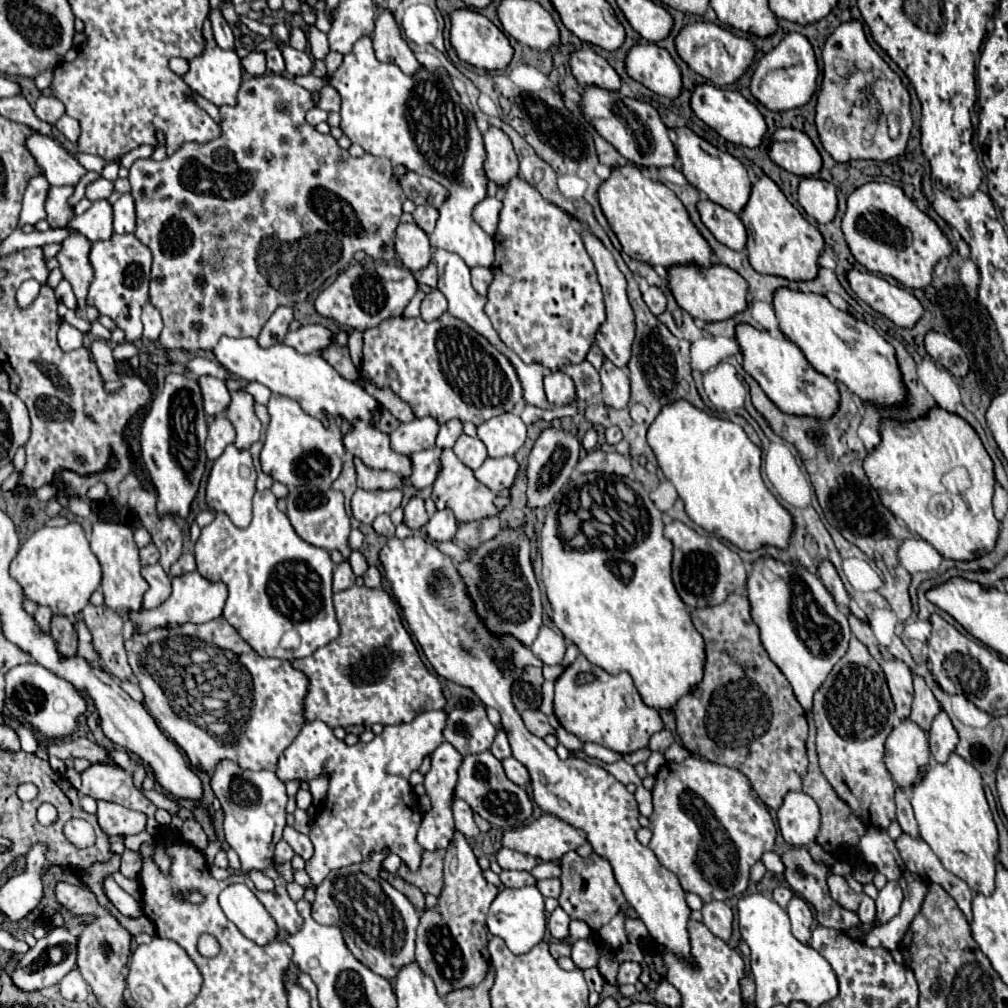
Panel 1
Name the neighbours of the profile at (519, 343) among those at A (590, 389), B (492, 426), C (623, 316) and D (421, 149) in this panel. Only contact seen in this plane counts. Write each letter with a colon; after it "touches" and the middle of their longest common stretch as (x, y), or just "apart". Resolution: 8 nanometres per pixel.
A: touches (570, 363)
B: apart
C: touches (596, 280)
D: touches (494, 252)

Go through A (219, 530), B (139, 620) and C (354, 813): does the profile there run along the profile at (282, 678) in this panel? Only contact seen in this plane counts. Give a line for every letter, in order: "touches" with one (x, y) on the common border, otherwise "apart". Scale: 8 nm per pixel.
A: touches (249, 644)
B: touches (199, 622)
C: touches (289, 745)

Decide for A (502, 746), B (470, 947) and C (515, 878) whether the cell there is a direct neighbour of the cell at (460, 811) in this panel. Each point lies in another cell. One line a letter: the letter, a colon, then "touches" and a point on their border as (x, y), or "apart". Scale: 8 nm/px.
A: apart
B: touches (462, 833)
C: apart

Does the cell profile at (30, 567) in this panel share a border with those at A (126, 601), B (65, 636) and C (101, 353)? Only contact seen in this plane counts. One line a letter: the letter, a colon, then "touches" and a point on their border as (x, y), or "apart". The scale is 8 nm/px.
A: touches (95, 557)
B: touches (64, 615)
C: apart

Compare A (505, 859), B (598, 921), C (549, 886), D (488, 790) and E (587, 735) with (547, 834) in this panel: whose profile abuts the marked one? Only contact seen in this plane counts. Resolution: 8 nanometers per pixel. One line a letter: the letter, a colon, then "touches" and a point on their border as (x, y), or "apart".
A: touches (520, 851)
B: touches (566, 853)
C: apart
D: touches (516, 828)
E: apart

